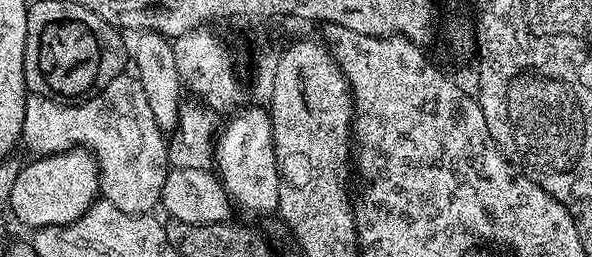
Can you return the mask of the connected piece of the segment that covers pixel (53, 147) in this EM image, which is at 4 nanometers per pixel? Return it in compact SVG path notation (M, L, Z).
M136 75L116 76L102 92L96 93L80 102L62 102L46 96L26 95L23 110L23 130L21 144L33 151L34 157L53 156L57 152L66 152L72 148L85 148L97 160L97 169L101 175L100 195L111 202L123 214L144 216L154 211L161 202L163 182L167 182L170 170L168 158L169 146L166 133L155 122L151 114L151 102L137 81Z

